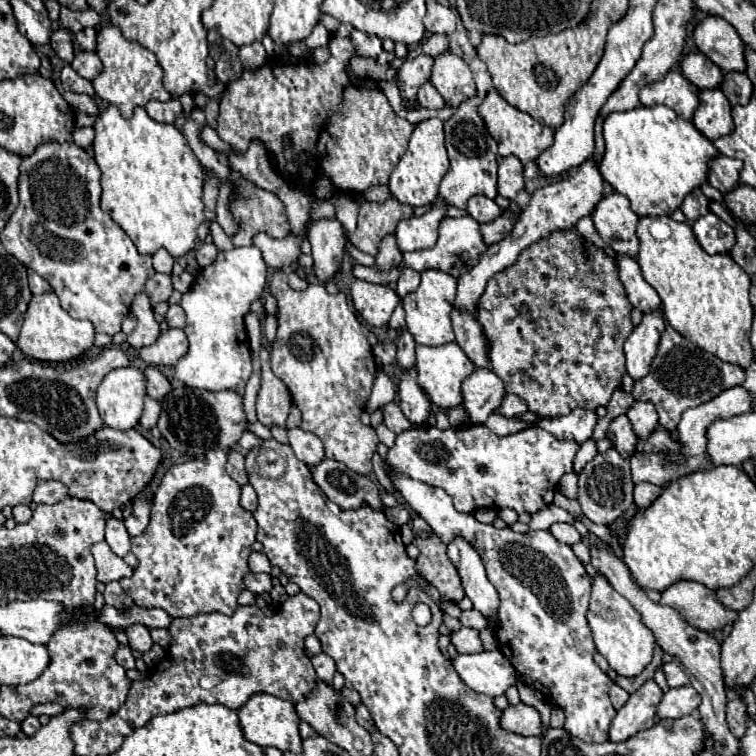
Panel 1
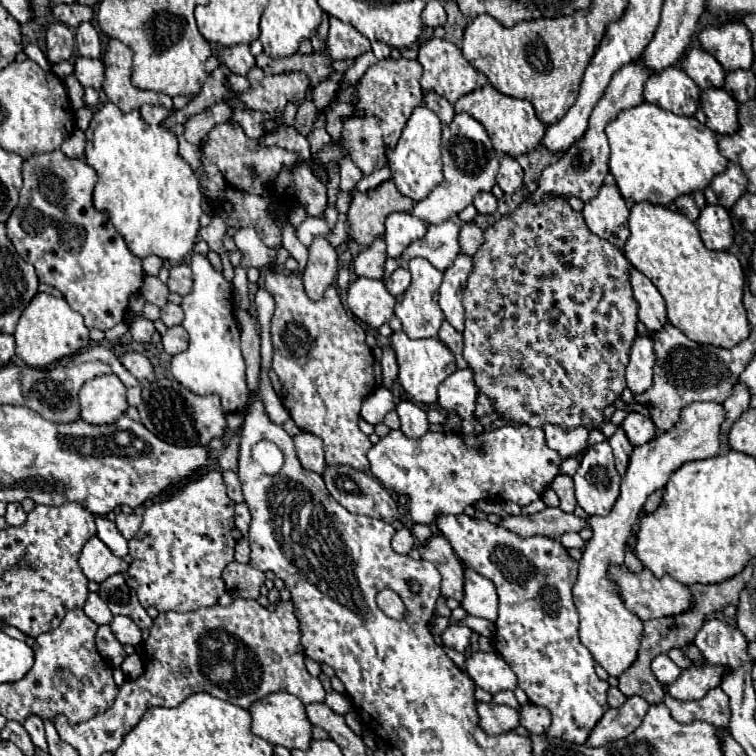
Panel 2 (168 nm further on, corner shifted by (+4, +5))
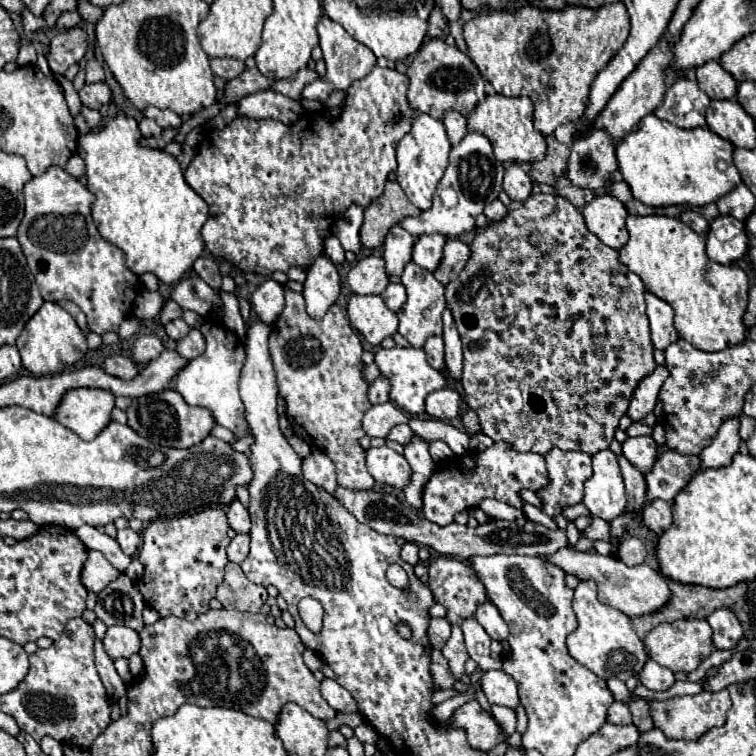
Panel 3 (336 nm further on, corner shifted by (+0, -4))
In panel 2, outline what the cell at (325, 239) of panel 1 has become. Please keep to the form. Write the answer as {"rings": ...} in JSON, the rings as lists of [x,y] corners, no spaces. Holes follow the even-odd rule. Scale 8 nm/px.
{"rings":[[[315,236],[309,246],[309,262],[303,270],[305,292],[311,300],[319,300],[337,276],[337,252],[327,236]]]}

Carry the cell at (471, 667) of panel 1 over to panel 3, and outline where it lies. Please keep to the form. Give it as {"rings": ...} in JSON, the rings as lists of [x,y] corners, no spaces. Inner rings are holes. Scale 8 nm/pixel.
{"rings":[[[485,671],[481,677],[483,693],[487,695],[487,701],[493,705],[503,705],[509,709],[517,709],[519,695],[517,695],[517,683],[505,673],[505,671]]]}

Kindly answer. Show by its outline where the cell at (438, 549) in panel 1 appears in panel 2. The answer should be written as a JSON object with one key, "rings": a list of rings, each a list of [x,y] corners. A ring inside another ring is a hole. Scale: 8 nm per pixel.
{"rings":[[[433,536],[419,546],[419,554],[423,560],[431,562],[443,576],[441,594],[445,598],[451,596],[461,602],[461,598],[463,598],[463,564],[455,556],[451,544],[443,536]]]}

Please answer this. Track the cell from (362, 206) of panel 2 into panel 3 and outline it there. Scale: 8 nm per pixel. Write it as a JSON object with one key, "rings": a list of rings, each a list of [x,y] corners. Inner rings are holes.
{"rings":[[[387,181],[385,191],[365,209],[365,221],[361,225],[361,243],[369,249],[383,245],[387,231],[403,217],[419,215],[421,211],[407,199],[397,181]]]}

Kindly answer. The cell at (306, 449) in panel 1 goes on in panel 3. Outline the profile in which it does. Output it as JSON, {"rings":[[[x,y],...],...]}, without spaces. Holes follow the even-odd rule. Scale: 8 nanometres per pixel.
{"rings":[[[313,451],[309,457],[303,459],[303,477],[325,489],[327,493],[333,493],[337,487],[335,465],[327,455],[323,455],[323,451]]]}

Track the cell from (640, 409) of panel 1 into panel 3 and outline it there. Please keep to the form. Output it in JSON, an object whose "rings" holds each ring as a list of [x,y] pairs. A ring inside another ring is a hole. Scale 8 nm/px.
{"rings":[[[633,437],[623,443],[623,455],[625,459],[635,465],[643,475],[651,471],[651,463],[657,459],[657,445],[653,437]]]}

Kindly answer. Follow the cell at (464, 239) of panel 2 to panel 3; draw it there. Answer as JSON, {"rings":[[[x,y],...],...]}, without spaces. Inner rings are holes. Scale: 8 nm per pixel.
{"rings":[[[449,239],[445,243],[443,249],[443,259],[439,263],[439,267],[435,269],[435,279],[443,285],[447,285],[451,279],[455,279],[459,275],[459,271],[465,267],[467,259],[469,259],[469,247],[465,243],[461,243],[459,239]]]}

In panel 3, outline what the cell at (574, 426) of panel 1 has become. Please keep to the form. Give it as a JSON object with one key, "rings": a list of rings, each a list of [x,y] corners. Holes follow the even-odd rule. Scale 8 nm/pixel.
{"rings":[[[557,447],[551,449],[545,455],[545,463],[547,463],[547,487],[541,487],[537,491],[539,499],[541,499],[541,511],[549,517],[557,517],[561,515],[561,511],[569,505],[577,505],[583,501],[583,483],[591,477],[591,455],[581,453],[581,451],[559,451]]]}

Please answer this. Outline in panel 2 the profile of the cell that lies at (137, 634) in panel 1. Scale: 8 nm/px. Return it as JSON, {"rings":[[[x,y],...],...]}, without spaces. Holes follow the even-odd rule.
{"rings":[[[115,616],[113,622],[111,622],[111,632],[115,634],[115,638],[121,644],[133,644],[133,646],[137,646],[137,644],[143,642],[143,632],[127,616]]]}

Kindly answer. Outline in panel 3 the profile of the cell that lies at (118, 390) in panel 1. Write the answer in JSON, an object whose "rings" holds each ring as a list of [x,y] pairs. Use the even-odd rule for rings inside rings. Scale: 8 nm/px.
{"rings":[[[71,389],[63,395],[53,419],[77,433],[81,439],[95,439],[97,433],[111,421],[115,395],[103,389]]]}

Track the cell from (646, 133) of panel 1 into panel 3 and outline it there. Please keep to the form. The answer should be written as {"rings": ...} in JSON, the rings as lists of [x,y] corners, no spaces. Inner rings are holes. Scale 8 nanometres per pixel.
{"rings":[[[647,115],[641,121],[639,131],[629,133],[617,145],[617,161],[623,179],[629,183],[635,199],[649,207],[667,205],[691,205],[703,207],[717,203],[727,191],[733,191],[741,183],[741,175],[733,165],[731,141],[719,137],[707,127],[681,129],[655,115]],[[717,161],[725,161],[727,169],[721,171]]]}

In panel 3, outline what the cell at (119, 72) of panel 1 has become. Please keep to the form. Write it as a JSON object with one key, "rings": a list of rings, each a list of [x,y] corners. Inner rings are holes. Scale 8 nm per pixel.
{"rings":[[[149,107],[143,115],[149,117],[149,119],[153,119],[153,121],[157,121],[161,129],[169,129],[169,127],[179,129],[181,123],[183,123],[183,119],[177,113],[167,111],[167,109],[157,109],[157,107]]]}

